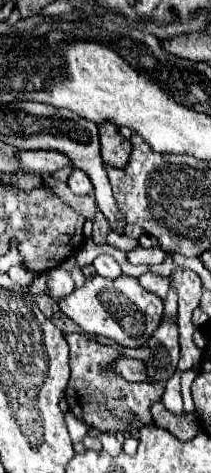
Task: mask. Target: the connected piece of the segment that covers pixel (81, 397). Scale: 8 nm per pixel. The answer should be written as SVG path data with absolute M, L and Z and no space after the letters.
M69 333L65 339L71 349L71 381L67 387L67 403L77 419L103 431L123 431L127 413L133 413L135 419L143 423L151 423L149 405L153 401L161 401L165 391L163 383L129 383L109 371L113 359L119 357L119 351L109 343L95 341L83 333Z

